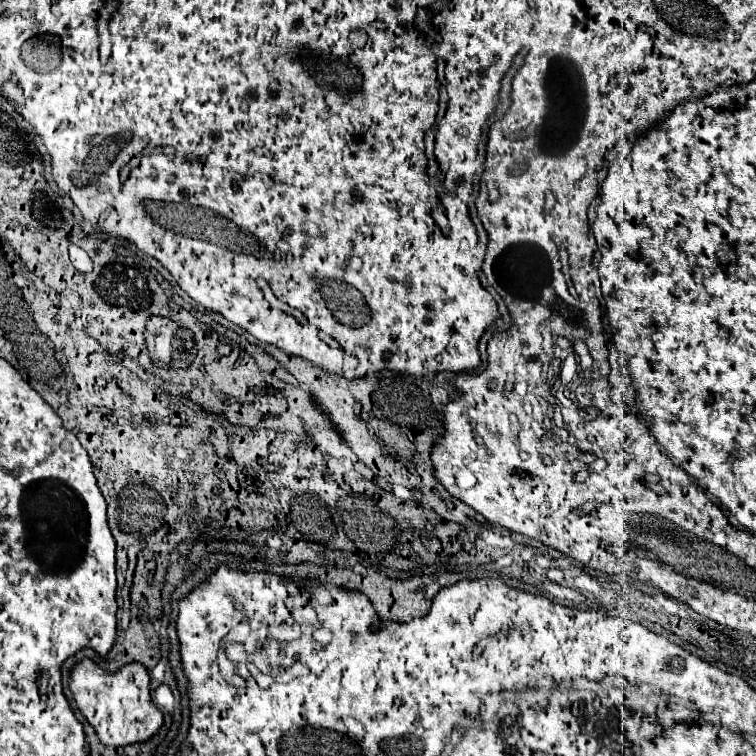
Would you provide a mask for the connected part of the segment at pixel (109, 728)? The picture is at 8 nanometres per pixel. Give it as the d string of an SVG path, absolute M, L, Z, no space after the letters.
M81 661L71 669L69 689L83 717L95 729L101 743L109 747L145 743L163 727L163 713L153 705L149 695L149 671L141 663L127 663L115 673L109 673L97 663Z

